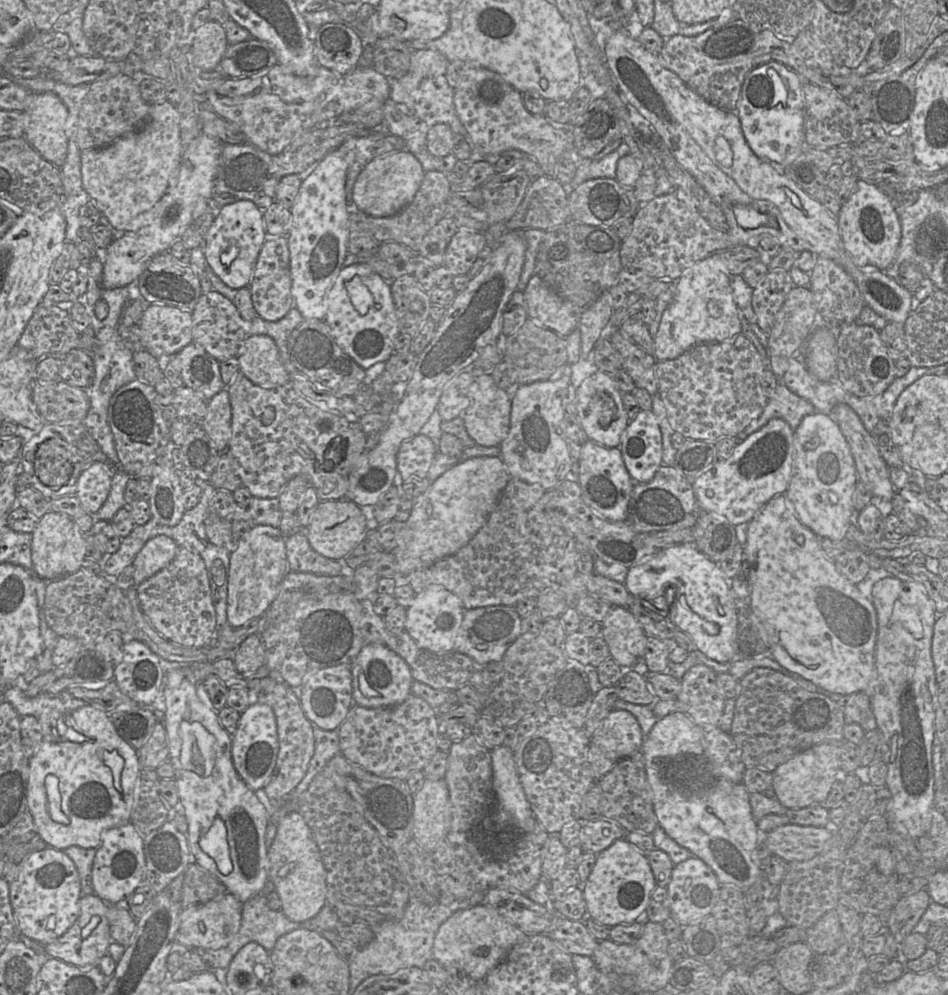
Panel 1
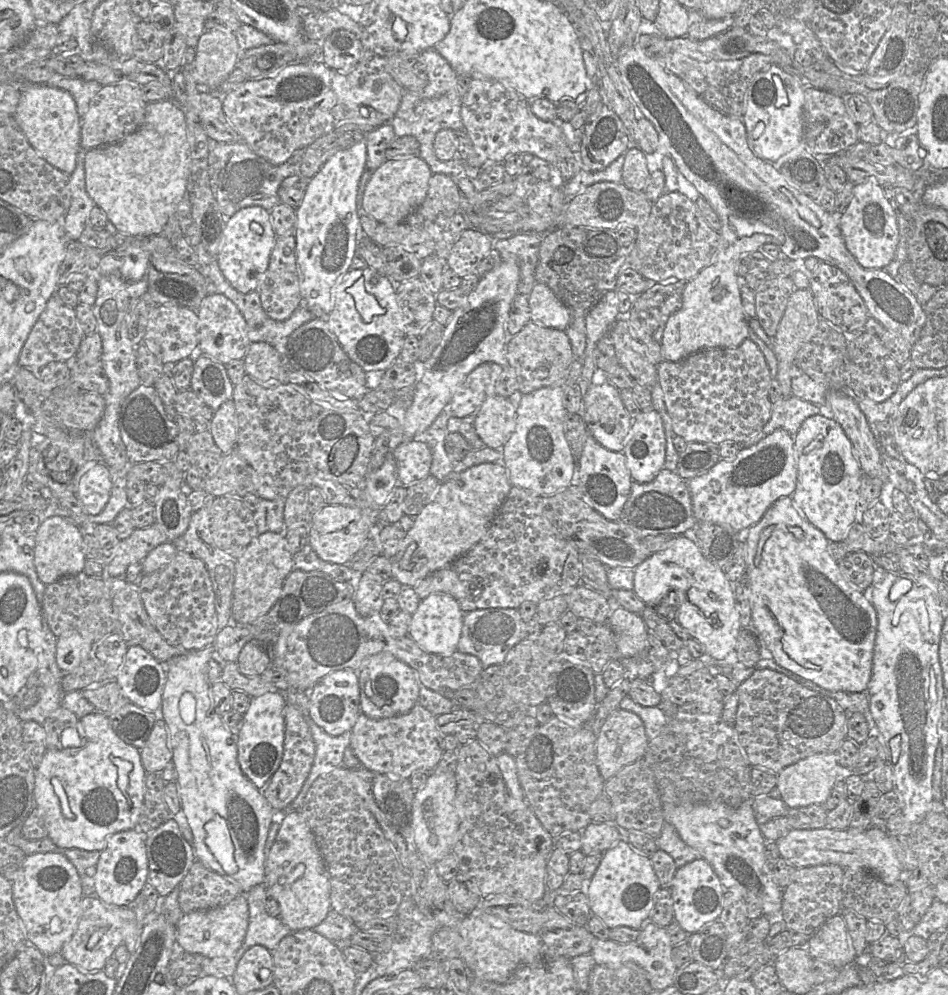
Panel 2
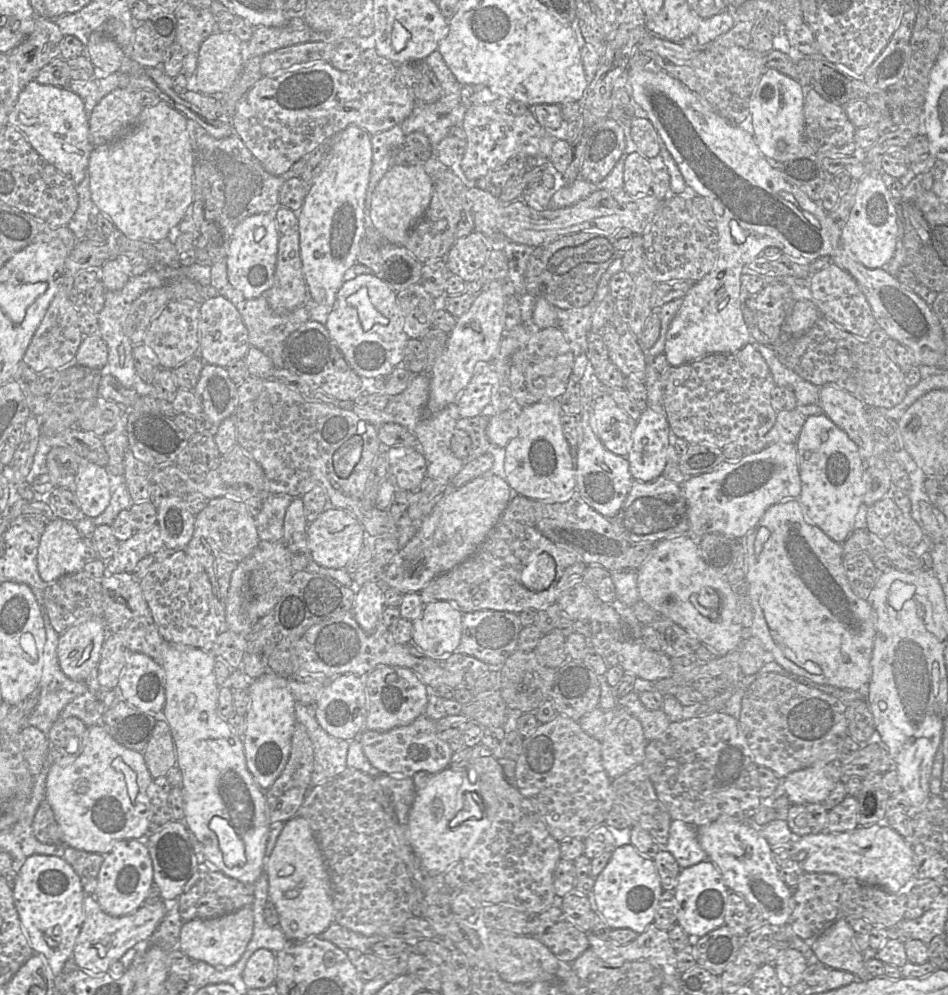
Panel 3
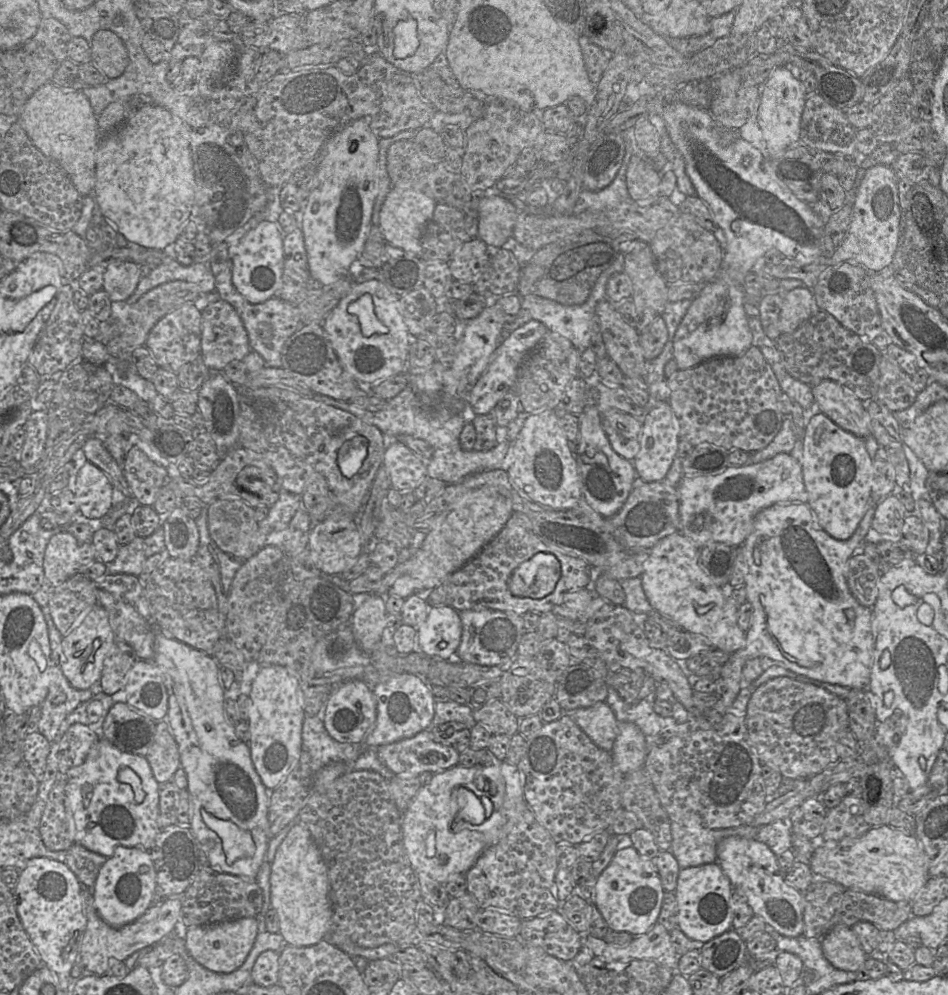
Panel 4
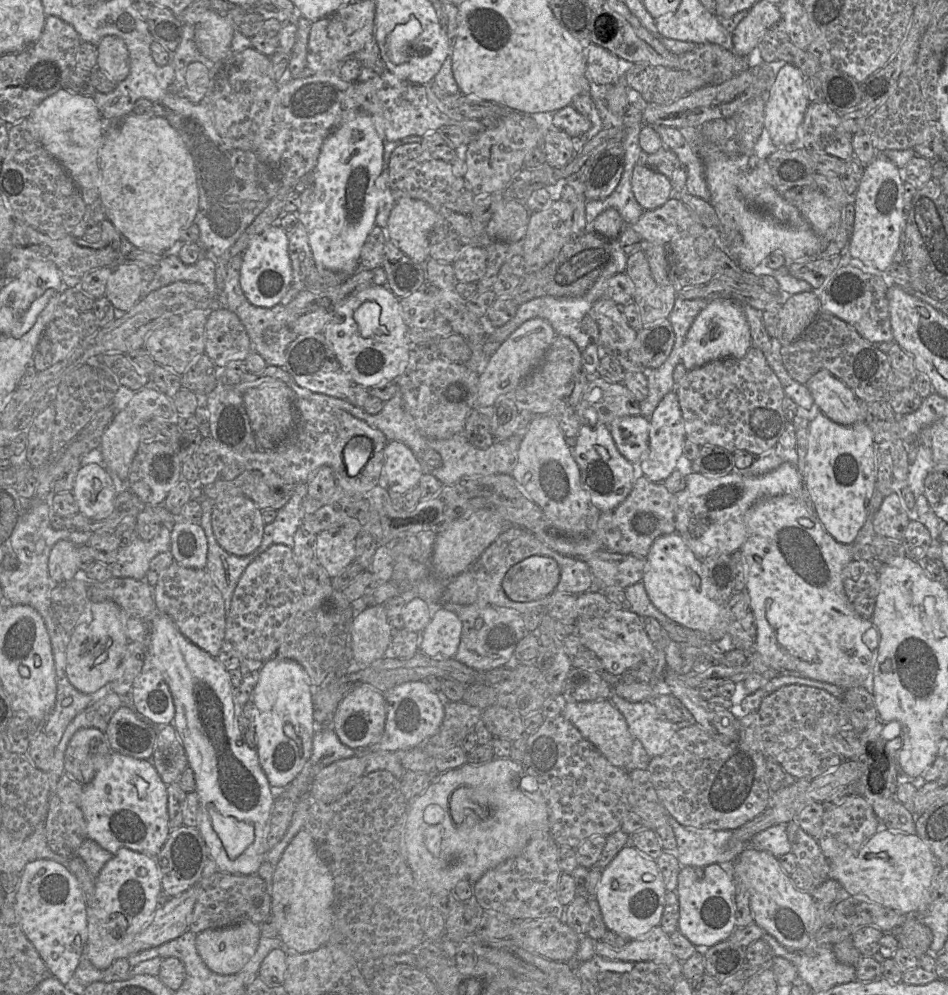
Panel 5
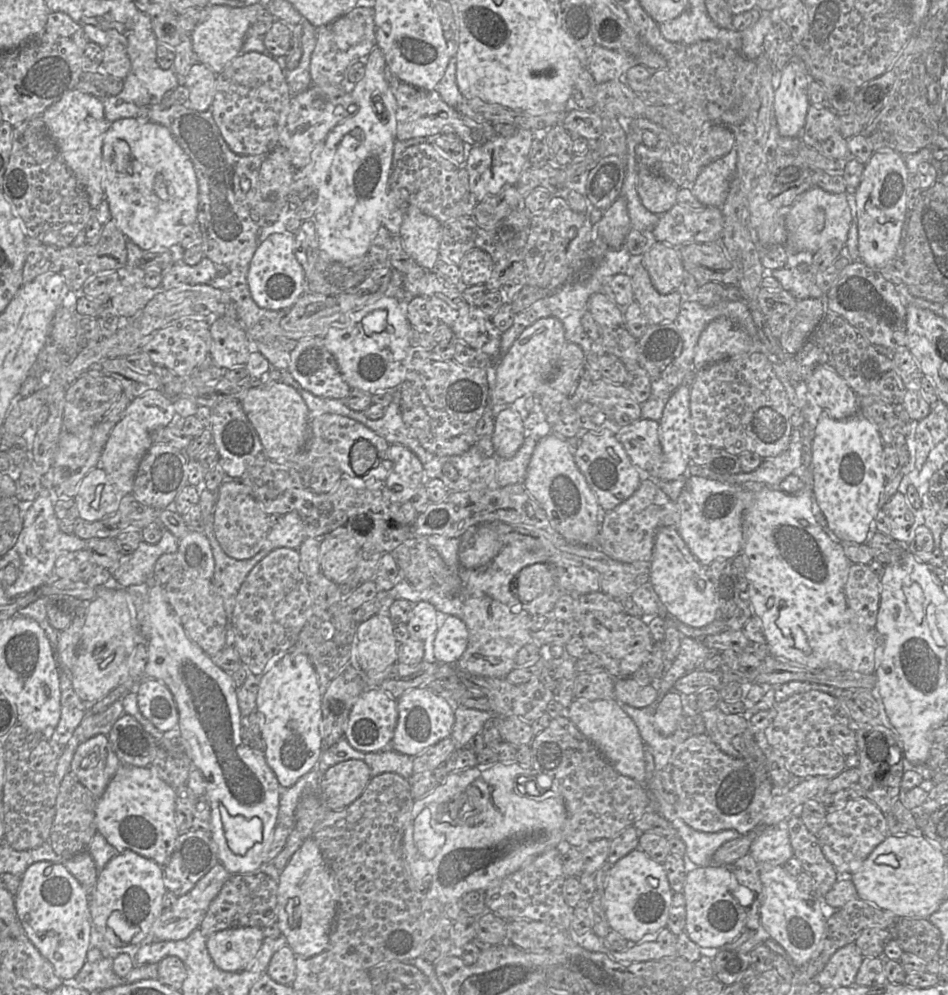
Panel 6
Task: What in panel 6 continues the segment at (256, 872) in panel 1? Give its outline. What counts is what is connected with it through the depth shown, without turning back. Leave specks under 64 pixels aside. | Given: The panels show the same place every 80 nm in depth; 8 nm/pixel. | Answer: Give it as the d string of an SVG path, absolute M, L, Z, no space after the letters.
M153 581L150 582L150 587L147 591L147 615L144 619L144 626L141 626L141 642L145 642L148 650L148 661L143 674L143 679L155 679L164 683L173 695L175 700L179 721L177 729L180 732L181 738L187 744L194 768L201 771L206 781L206 797L209 800L211 810L211 838L217 845L219 863L232 874L246 874L259 870L260 866L265 862L265 854L271 843L271 836L274 828L278 824L279 803L281 791L283 787L279 784L275 774L269 767L264 757L264 753L251 748L241 736L242 715L238 706L236 686L229 672L218 667L212 660L212 657L207 655L196 643L194 643L185 632L179 618L172 610L166 598L164 586Z

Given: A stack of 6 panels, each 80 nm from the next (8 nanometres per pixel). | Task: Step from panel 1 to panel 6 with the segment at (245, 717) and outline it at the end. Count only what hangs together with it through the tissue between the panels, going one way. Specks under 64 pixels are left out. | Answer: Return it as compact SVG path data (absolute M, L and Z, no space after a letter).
M299 652L279 653L269 669L261 674L256 697L256 712L260 716L260 735L265 743L264 757L283 788L292 786L318 763L323 748L321 738L322 692L316 671L309 658Z

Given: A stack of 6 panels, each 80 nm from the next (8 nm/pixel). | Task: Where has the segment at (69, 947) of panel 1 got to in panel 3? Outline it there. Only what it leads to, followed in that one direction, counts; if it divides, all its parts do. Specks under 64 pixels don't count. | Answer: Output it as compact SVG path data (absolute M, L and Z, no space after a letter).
M94 895L84 897L84 922L76 939L72 957L85 974L105 974L109 966L138 943L148 940L166 914L166 903L151 907L141 906L135 912L113 917L102 910Z

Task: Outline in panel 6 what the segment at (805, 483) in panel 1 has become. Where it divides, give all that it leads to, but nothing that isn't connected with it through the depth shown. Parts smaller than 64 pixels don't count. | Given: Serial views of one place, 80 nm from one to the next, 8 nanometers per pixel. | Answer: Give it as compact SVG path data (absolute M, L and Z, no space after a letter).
M824 411L820 414L812 442L812 465L808 471L803 471L803 481L807 483L811 505L816 501L827 527L840 541L867 543L871 534L876 531L874 522L879 512L880 496L886 484L883 449L884 444L876 425L859 411L846 420L835 420Z

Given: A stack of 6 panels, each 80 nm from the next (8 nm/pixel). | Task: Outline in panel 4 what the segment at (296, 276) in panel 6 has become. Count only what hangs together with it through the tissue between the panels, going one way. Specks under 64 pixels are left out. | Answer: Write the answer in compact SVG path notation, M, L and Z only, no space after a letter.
M260 221L239 241L232 257L232 282L251 304L259 304L275 297L283 282L284 233L277 222Z

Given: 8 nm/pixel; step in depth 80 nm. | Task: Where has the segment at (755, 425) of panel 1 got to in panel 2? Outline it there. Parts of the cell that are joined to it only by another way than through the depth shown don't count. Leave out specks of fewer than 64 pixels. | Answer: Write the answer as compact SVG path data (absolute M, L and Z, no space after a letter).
M794 395L782 397L772 404L771 418L765 426L746 435L742 441L737 443L742 445L742 449L751 447L776 429L784 429L790 435L795 435L808 417L819 413L820 407L816 404Z

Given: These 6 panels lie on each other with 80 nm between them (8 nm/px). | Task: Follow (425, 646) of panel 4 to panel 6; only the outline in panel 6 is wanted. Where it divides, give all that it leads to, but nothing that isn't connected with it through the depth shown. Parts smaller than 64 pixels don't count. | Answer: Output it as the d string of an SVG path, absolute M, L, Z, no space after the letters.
M448 615L438 628L434 639L434 656L440 664L457 665L468 644L465 623L456 616Z

